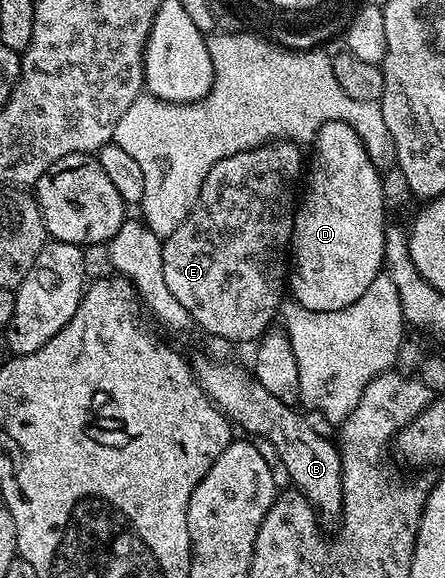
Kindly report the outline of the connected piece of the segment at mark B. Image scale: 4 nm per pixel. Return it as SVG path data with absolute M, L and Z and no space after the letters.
M209 354L192 357L193 376L199 386L216 404L230 425L242 428L250 437L262 436L277 451L285 472L294 489L309 499L310 505L326 521L336 521L343 506L343 474L341 473L341 454L336 443L325 440L321 432L316 432L292 404L279 402L275 394L267 394L258 380L253 379L234 362L222 362Z

